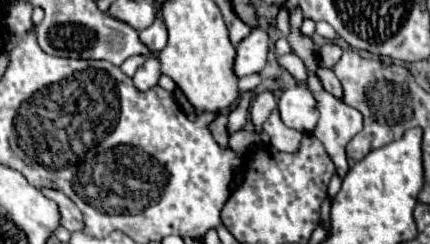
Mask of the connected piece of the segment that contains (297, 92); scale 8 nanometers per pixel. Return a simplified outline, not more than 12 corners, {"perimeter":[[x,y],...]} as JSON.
{"perimeter":[[305,86],[283,90],[281,120],[303,134],[315,130],[319,112]]}

